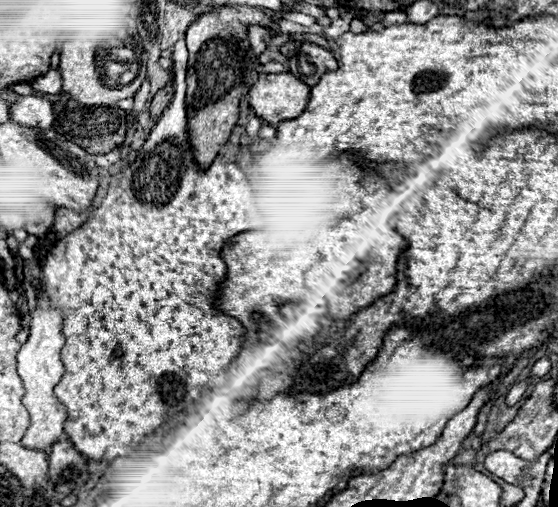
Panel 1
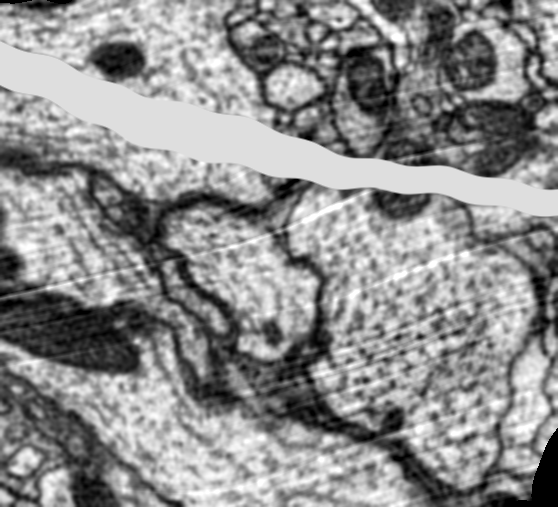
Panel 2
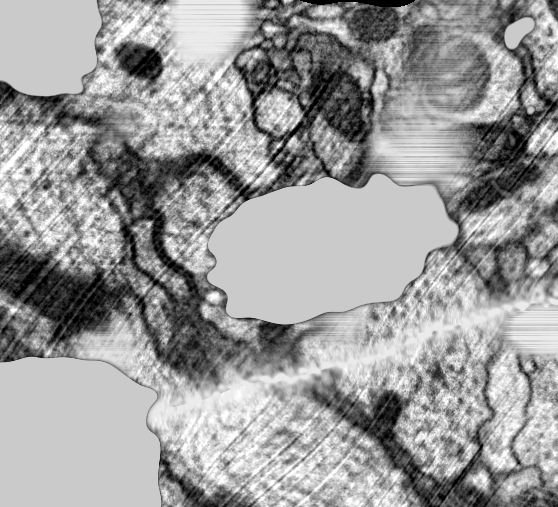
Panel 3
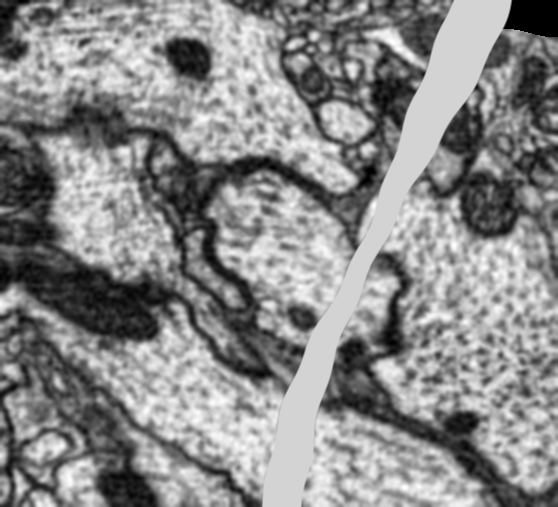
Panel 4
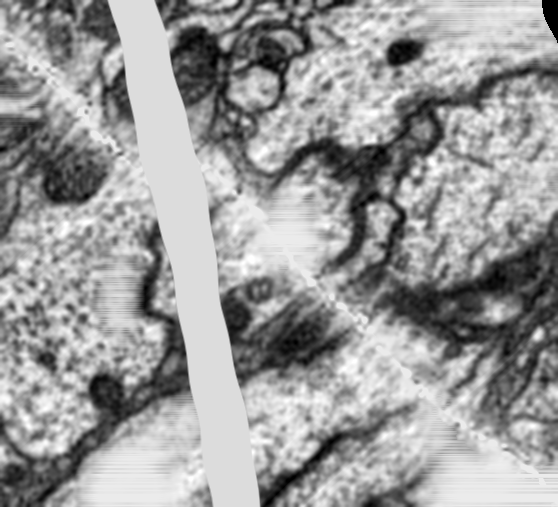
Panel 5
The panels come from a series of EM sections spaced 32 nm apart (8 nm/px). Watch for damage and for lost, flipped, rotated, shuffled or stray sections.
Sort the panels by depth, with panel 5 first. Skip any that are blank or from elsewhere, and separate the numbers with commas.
5, 1, 3, 4, 2

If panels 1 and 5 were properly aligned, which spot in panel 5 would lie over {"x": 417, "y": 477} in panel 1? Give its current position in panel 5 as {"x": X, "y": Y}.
{"x": 413, "y": 435}

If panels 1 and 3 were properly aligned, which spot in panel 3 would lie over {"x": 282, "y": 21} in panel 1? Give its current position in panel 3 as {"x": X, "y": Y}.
{"x": 285, "y": 36}

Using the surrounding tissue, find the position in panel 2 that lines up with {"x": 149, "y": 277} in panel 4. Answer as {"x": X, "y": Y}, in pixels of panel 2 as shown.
{"x": 127, "y": 307}

